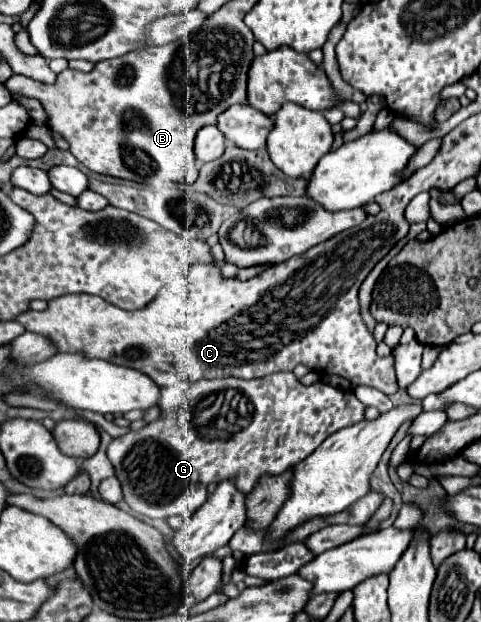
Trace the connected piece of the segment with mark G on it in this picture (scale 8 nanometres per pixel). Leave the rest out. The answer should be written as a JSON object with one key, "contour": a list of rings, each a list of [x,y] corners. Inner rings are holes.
{"contour":[[[277,372],[253,380],[199,380],[189,384],[181,398],[163,392],[159,406],[159,420],[111,440],[107,458],[121,482],[123,500],[139,514],[163,520],[193,514],[207,500],[207,486],[213,482],[233,480],[243,494],[251,494],[261,476],[279,476],[295,468],[333,432],[365,420],[365,406],[351,390],[335,388],[325,382],[303,386],[293,372]]]}

